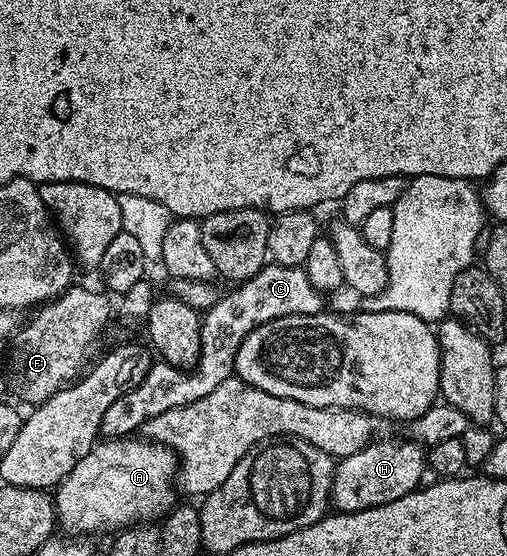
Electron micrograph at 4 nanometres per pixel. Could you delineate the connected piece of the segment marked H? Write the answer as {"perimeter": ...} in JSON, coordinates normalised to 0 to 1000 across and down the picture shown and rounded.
{"perimeter":[[[815,790],[799,791],[740,791],[736,797],[724,800],[722,806],[673,824],[659,842],[659,867],[655,869],[655,883],[651,885],[657,914],[671,923],[718,919],[726,912],[750,912],[757,905],[773,905],[781,897],[789,897],[826,878],[834,871],[832,856],[842,856],[844,851],[844,815],[822,793]]]}

